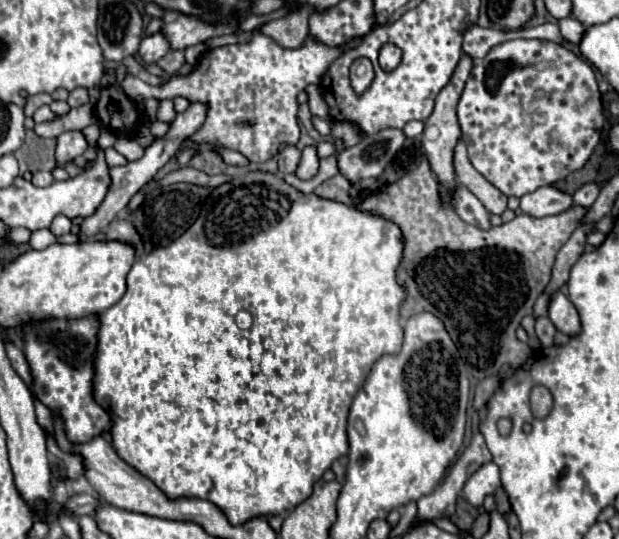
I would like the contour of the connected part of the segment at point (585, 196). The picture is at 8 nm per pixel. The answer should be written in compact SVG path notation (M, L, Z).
M585 184L585 186L581 186L581 188L573 194L573 200L575 200L575 204L589 208L589 206L597 200L599 190L601 190L599 184Z

